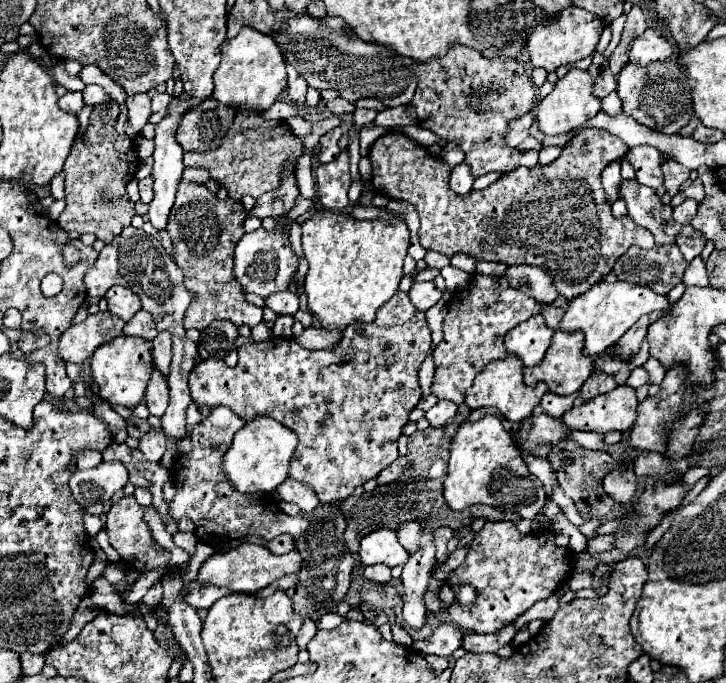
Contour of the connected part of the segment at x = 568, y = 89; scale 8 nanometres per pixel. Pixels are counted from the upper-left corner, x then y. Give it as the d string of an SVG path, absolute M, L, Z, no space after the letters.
M570 68L568 74L564 78L560 78L556 84L554 84L554 90L538 104L538 124L540 124L540 130L544 134L566 134L566 132L572 132L574 128L582 126L584 122L588 122L590 118L594 118L600 110L600 102L594 94L592 94L592 88L594 88L594 82L590 78L590 74L586 70L578 70L578 68Z

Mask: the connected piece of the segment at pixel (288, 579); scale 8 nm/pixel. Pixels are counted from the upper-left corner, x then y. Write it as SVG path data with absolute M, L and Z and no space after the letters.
M284 576L284 578L280 578L280 580L276 580L276 582L272 582L270 586L266 586L264 590L258 590L258 592L254 592L252 596L270 596L270 594L274 594L276 590L288 590L288 588L292 588L294 584L298 582L298 576Z

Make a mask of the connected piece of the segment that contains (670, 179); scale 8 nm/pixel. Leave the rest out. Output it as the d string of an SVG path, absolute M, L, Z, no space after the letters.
M670 160L662 166L662 172L664 172L664 188L668 190L670 196L674 196L678 190L680 190L680 184L684 180L688 180L690 176L690 170L688 168L682 168L682 164Z

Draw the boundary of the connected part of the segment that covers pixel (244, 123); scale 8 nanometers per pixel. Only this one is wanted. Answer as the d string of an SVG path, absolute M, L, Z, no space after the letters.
M238 112L230 130L226 132L220 148L212 152L184 152L186 166L204 166L220 186L228 188L228 196L240 200L242 196L260 198L264 192L278 188L280 170L288 160L298 160L304 146L298 136L292 134L288 124L280 120L264 120L258 114Z

